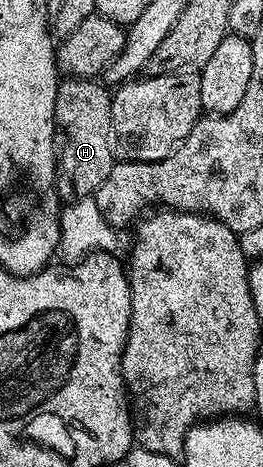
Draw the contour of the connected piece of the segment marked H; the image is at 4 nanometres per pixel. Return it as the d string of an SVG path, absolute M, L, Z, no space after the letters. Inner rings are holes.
M67 77L60 82L57 89L55 106L57 162L63 167L61 189L79 189L77 193L73 191L73 201L94 196L101 181L109 177L117 162L117 151L113 146L111 130L112 92L102 82L100 83L95 79Z

